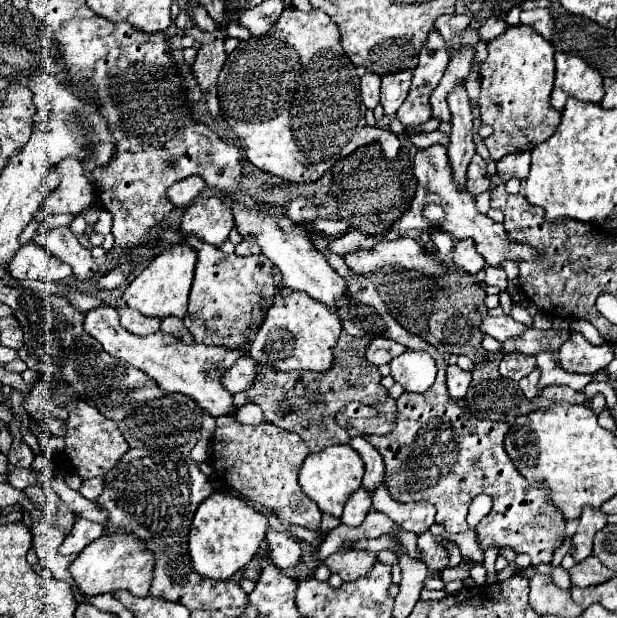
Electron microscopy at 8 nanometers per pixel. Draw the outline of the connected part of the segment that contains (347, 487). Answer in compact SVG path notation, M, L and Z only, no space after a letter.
M342 444L342 446L330 446L328 450L320 450L316 454L308 454L300 468L300 486L308 498L312 498L322 512L328 512L332 516L342 516L342 508L348 500L348 496L362 486L364 476L364 464L358 458L358 454Z

